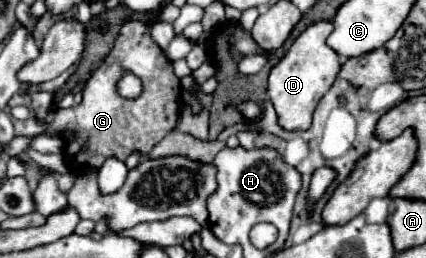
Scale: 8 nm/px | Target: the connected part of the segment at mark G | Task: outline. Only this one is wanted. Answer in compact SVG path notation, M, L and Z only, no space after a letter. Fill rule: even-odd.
M130 21L122 27L114 49L108 53L108 57L102 61L102 65L92 73L92 77L86 83L84 89L84 99L70 107L70 109L60 109L54 113L54 119L46 127L48 137L60 137L62 133L72 133L72 139L66 141L66 157L68 163L74 169L100 169L102 163L110 157L116 157L118 161L126 161L130 153L138 153L140 157L146 157L156 143L160 143L176 125L178 125L178 113L180 113L180 79L172 71L172 63L168 57L162 53L162 49L150 39L150 25L140 23L140 21ZM118 67L128 67L134 75L138 75L144 83L144 91L138 99L122 99L116 93L116 71Z

